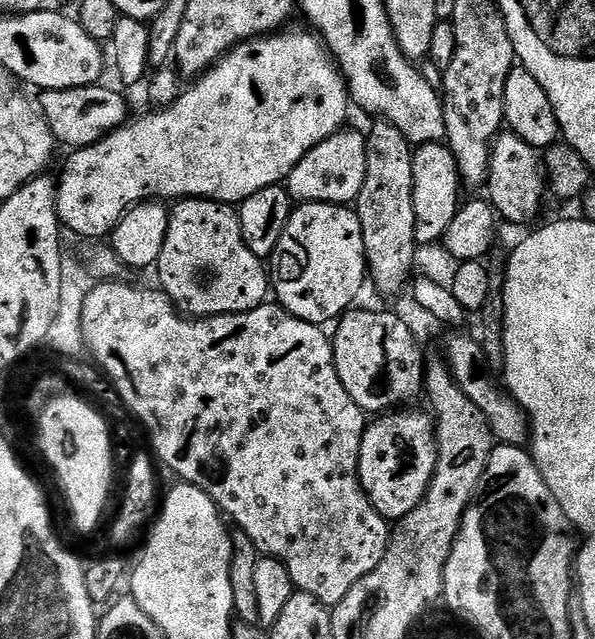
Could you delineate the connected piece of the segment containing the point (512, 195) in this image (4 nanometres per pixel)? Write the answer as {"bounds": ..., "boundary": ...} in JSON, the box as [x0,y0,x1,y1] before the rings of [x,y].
{"bounds":[488,132,548,225],"boundary":[[[512,132],[499,133],[490,146],[489,189],[488,200],[503,222],[522,225],[532,220],[541,211],[542,200],[548,197],[546,166],[539,150],[533,149]]]}

